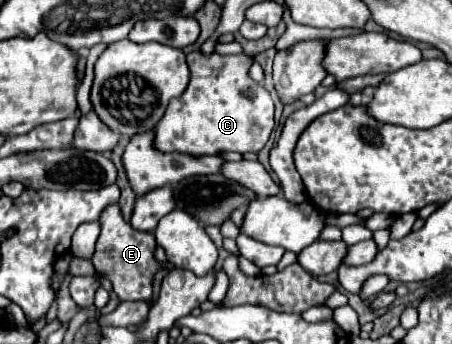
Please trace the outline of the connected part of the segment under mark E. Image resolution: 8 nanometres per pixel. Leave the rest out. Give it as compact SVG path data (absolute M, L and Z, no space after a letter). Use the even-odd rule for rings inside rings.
M112 203L102 211L100 227L102 231L96 243L96 253L92 257L94 267L110 275L112 289L120 301L150 301L152 277L160 269L160 263L154 259L154 249L156 249L154 235L132 229L132 225L124 221L118 203Z

